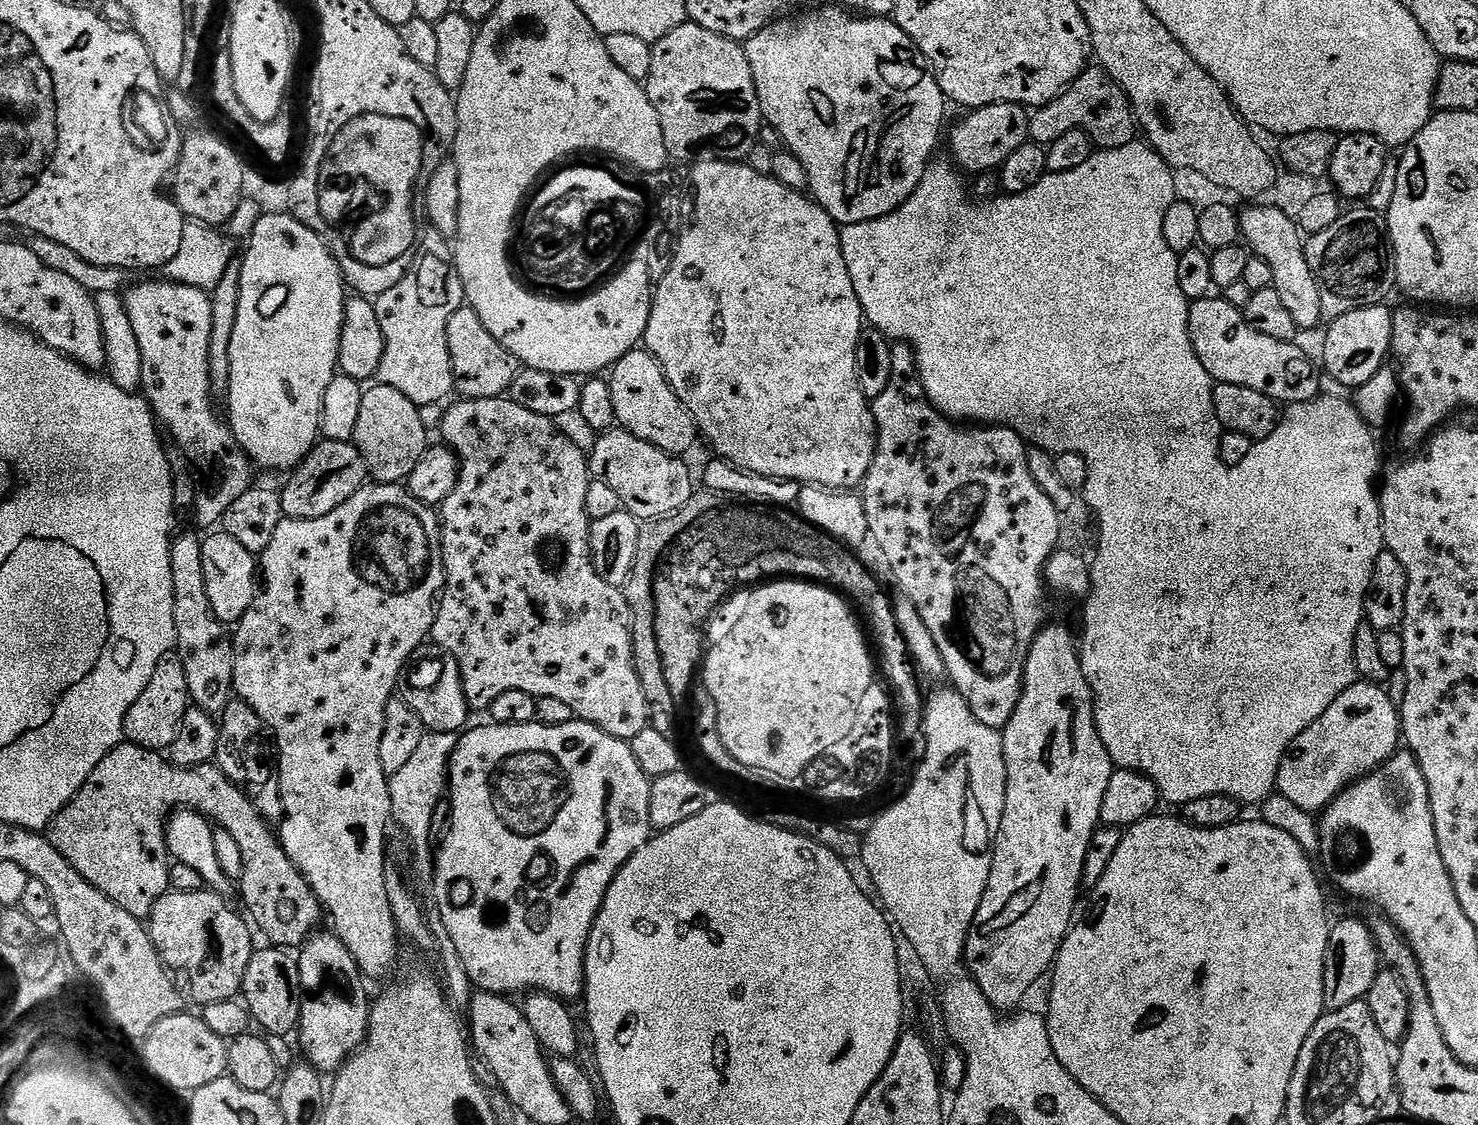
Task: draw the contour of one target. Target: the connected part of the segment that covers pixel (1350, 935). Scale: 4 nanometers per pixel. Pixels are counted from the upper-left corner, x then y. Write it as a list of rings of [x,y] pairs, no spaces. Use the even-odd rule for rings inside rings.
[[[1340,920],[1328,929],[1324,955],[1324,1007],[1327,1011],[1342,1010],[1354,1002],[1364,1000],[1374,978],[1382,971],[1382,957],[1371,927],[1360,920]]]

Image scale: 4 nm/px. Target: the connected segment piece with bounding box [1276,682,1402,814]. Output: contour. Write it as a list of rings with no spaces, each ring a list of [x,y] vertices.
[[[1367,682],[1350,685],[1286,750],[1278,766],[1276,792],[1304,812],[1323,813],[1348,787],[1390,759],[1402,744],[1400,710],[1388,697],[1387,687]]]

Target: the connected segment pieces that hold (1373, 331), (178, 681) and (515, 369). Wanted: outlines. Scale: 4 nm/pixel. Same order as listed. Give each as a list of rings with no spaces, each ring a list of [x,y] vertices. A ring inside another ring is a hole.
[[[1375,304],[1350,310],[1350,314],[1342,314],[1331,321],[1327,325],[1328,333],[1324,336],[1323,371],[1352,390],[1370,382],[1370,378],[1374,378],[1374,374],[1378,374],[1389,359],[1392,350],[1393,315],[1391,307],[1388,309],[1384,304]]]
[[[169,654],[166,658],[162,658],[162,662],[158,662],[158,667],[154,669],[146,690],[142,690],[138,702],[130,706],[124,723],[124,740],[130,744],[149,748],[152,752],[163,753],[171,749],[182,718],[187,714],[189,707],[186,670],[182,666],[179,655]]]
[[[463,307],[450,314],[450,322],[446,322],[450,362],[454,370],[454,389],[457,397],[465,400],[478,398],[501,398],[511,389],[515,378],[522,371],[518,358],[486,326],[482,326],[482,318],[473,308]]]

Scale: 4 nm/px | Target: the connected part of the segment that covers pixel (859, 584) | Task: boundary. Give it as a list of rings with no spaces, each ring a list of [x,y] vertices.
[[[726,506],[726,507],[723,507],[721,510],[706,513],[704,516],[701,516],[700,520],[691,524],[689,526],[689,528],[687,530],[685,530],[682,534],[680,534],[678,536],[678,538],[676,539],[676,541],[674,543],[672,543],[670,547],[668,547],[668,551],[665,552],[664,558],[663,558],[663,560],[661,560],[659,568],[656,569],[656,581],[654,582],[654,606],[656,607],[656,617],[654,618],[654,626],[656,627],[656,633],[658,634],[658,654],[662,654],[662,671],[665,672],[665,674],[666,674],[666,683],[668,685],[670,685],[670,694],[674,694],[674,702],[678,706],[680,706],[680,705],[684,704],[684,700],[687,701],[689,699],[690,693],[693,689],[694,681],[697,679],[697,676],[698,676],[698,669],[701,667],[701,664],[702,664],[702,657],[705,655],[705,652],[706,652],[706,643],[704,644],[704,636],[702,633],[700,633],[700,623],[702,623],[703,620],[706,619],[707,616],[711,614],[712,607],[714,607],[715,604],[718,603],[719,600],[722,599],[723,596],[726,595],[727,592],[731,590],[731,588],[736,588],[739,586],[739,584],[748,584],[747,586],[756,586],[756,585],[759,585],[761,583],[761,581],[763,581],[765,578],[799,578],[805,582],[815,582],[821,586],[827,586],[827,587],[839,592],[841,596],[843,596],[843,597],[847,598],[849,601],[851,601],[851,603],[854,605],[855,611],[858,613],[859,619],[861,621],[863,621],[863,623],[866,625],[867,631],[870,633],[871,639],[874,641],[874,644],[875,644],[874,639],[876,639],[876,644],[878,647],[880,647],[880,656],[879,656],[879,652],[878,652],[879,675],[880,676],[884,675],[885,678],[888,679],[890,683],[892,683],[893,689],[891,688],[891,691],[894,693],[895,703],[897,704],[897,703],[901,702],[901,700],[904,700],[903,708],[912,708],[912,704],[916,704],[916,693],[917,693],[917,692],[912,692],[912,684],[921,685],[922,677],[921,677],[920,673],[916,671],[916,664],[915,664],[915,662],[912,661],[912,655],[910,654],[910,650],[906,646],[906,638],[902,638],[902,630],[898,630],[898,621],[896,621],[894,618],[894,606],[892,605],[893,597],[891,595],[887,596],[887,594],[884,593],[884,588],[882,585],[879,584],[878,581],[876,581],[875,574],[872,573],[871,570],[868,569],[867,566],[864,565],[863,562],[860,561],[859,558],[856,557],[854,553],[852,553],[855,551],[853,551],[853,549],[851,547],[849,547],[849,545],[841,544],[839,540],[836,540],[830,534],[826,534],[824,531],[822,531],[821,528],[815,528],[815,526],[813,524],[811,524],[811,522],[809,520],[804,519],[803,516],[797,514],[795,511],[789,510],[787,507],[784,507],[784,506],[748,506],[748,507],[752,507],[752,508],[727,508],[727,506]]]

